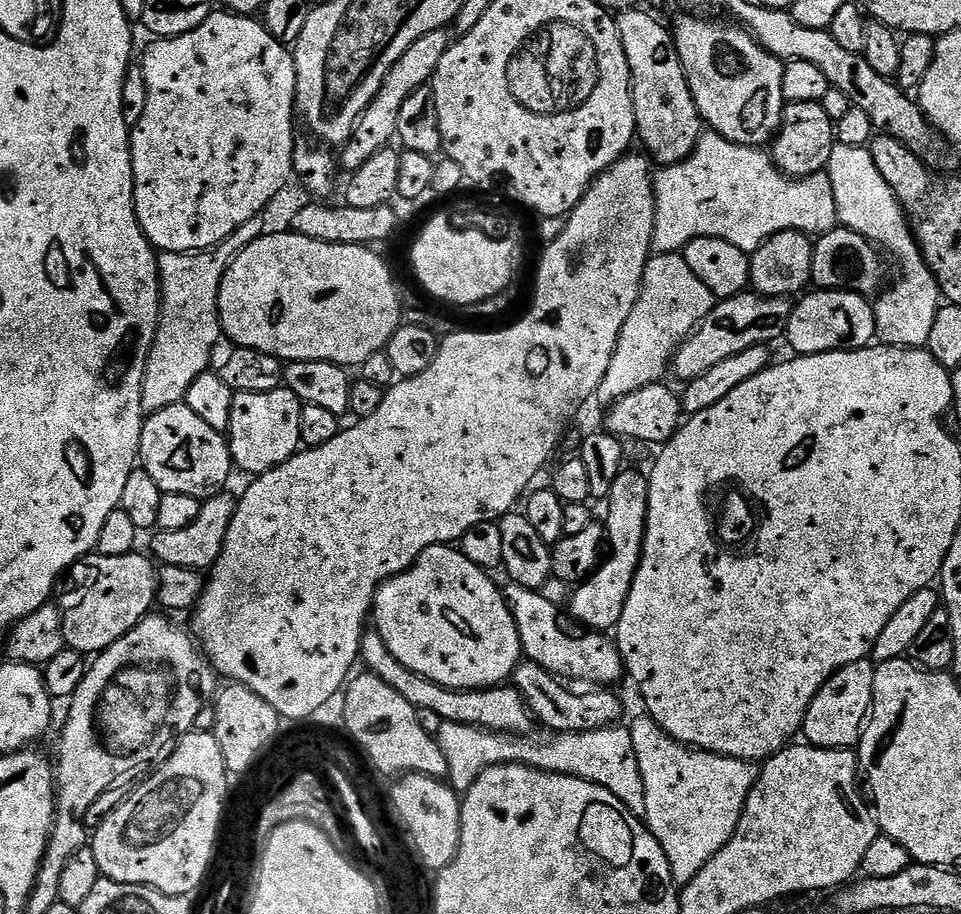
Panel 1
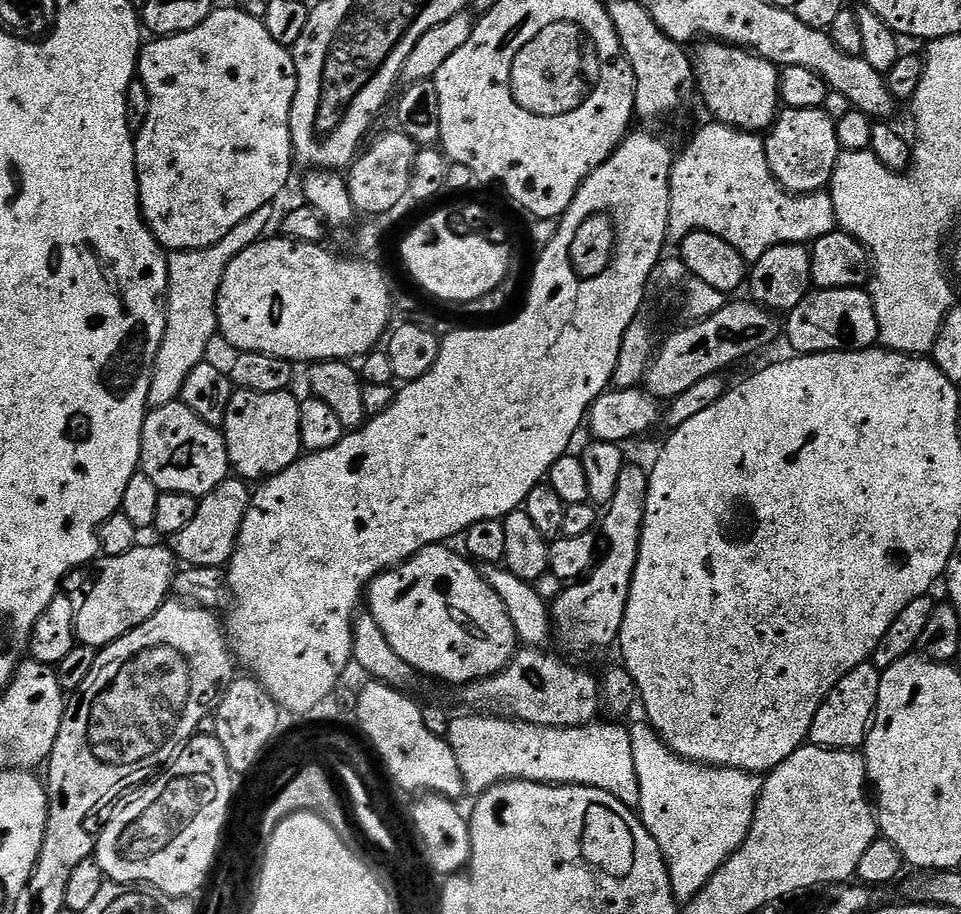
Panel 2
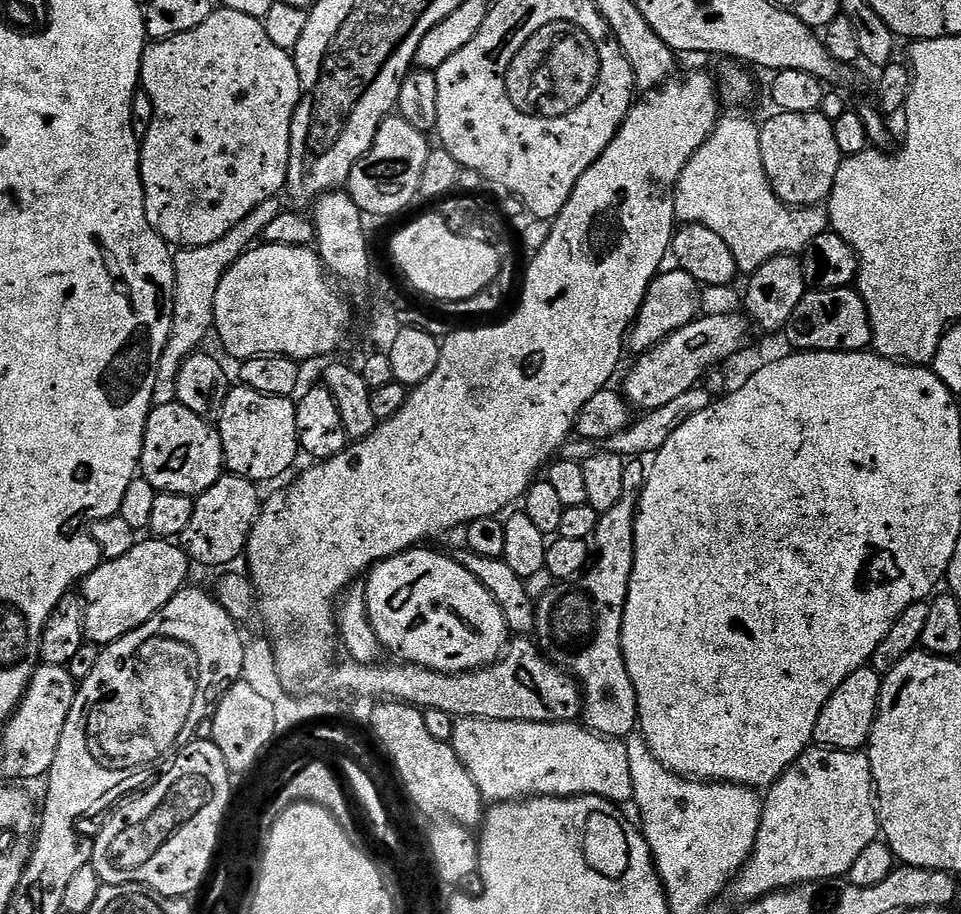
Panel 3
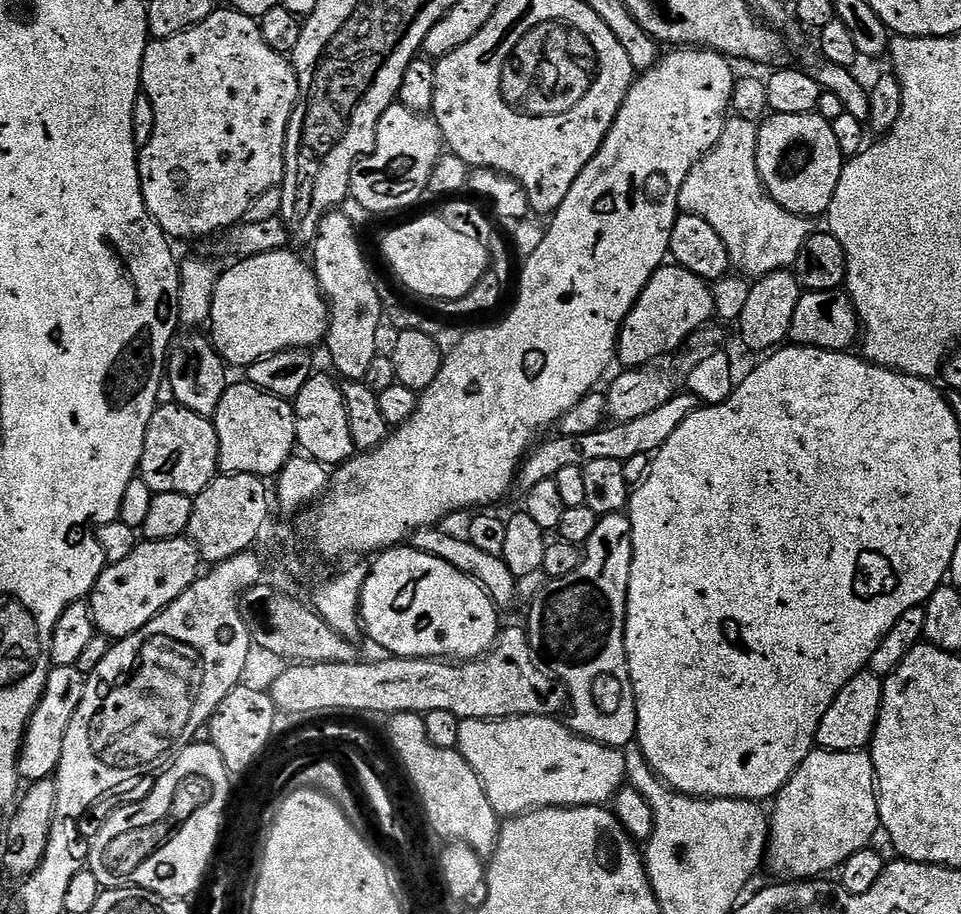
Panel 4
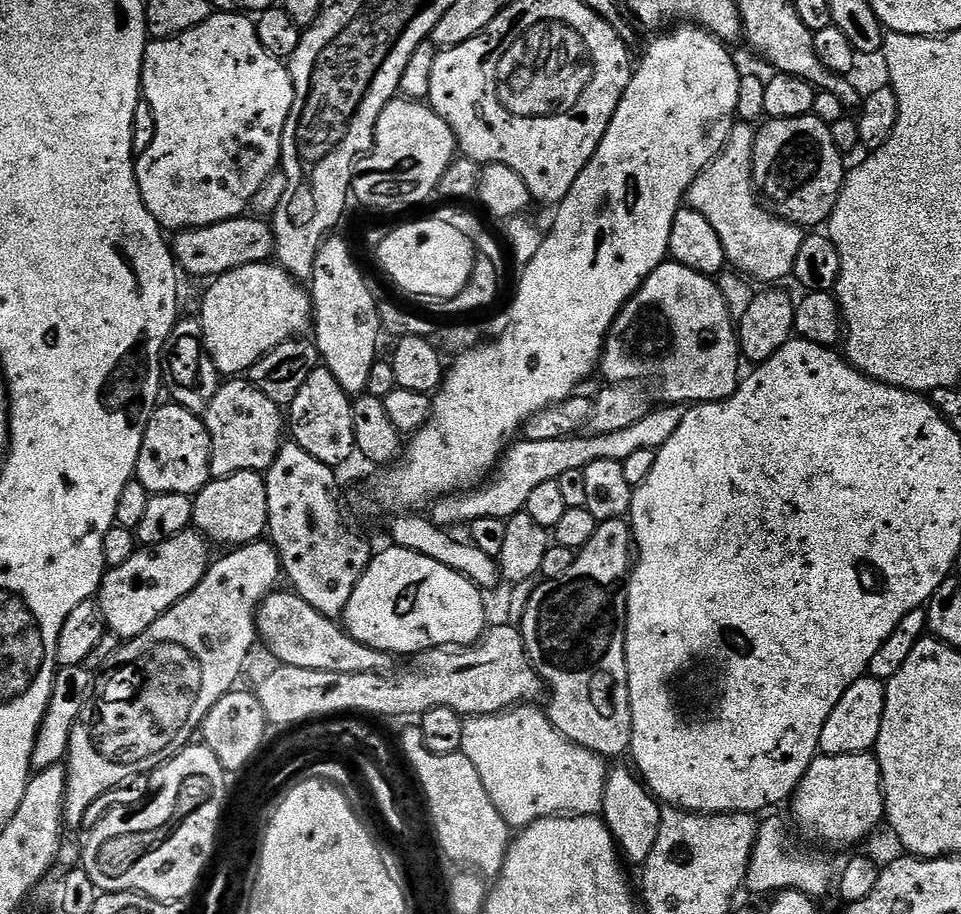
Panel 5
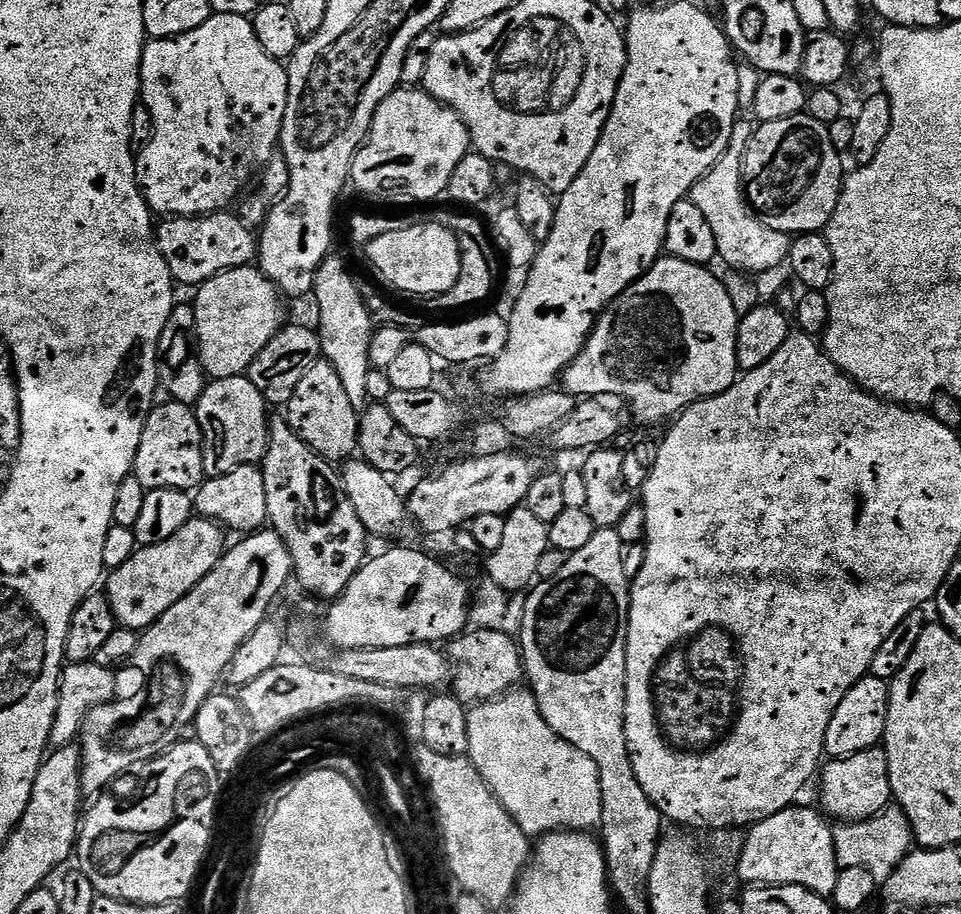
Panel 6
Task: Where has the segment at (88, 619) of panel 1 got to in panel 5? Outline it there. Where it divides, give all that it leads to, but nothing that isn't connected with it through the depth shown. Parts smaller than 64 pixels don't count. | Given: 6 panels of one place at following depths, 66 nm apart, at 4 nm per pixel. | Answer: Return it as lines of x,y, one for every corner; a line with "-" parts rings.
189,530
179,532
166,542
137,547
135,554
126,558
122,566
108,568
98,593
105,629
124,642
141,636
154,622
158,622
158,618
162,618
162,614
186,598
198,582
202,582
210,563
208,548
209,541
201,532

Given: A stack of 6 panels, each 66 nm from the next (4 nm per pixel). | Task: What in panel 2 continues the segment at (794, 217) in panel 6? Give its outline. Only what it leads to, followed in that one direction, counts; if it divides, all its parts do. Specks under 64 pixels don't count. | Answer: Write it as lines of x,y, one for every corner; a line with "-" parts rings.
823,107
807,108
784,108
772,121
772,127
767,129
763,137
764,154
766,162
772,171
772,177
780,184
781,188
789,194
803,194
805,192
819,192
827,189
832,183
832,175
840,161
842,149
836,134
836,120
829,116

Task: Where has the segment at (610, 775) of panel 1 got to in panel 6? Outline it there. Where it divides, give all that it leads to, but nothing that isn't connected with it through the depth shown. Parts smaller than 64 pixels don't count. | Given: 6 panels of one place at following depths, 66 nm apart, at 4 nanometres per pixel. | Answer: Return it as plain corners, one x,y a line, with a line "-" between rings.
513,690
505,694
505,696
500,696
497,700
490,700
486,704
477,704
468,708
468,729
470,730
468,759
476,767
478,774
482,774
482,778
490,786
490,790
496,795
498,802
508,811
510,818
523,830
525,836
529,838
543,838
549,832
559,832
561,830
588,832
589,830
599,829
600,819
602,818
602,785
598,783
598,766
594,766
594,758
582,754
582,750
570,746
570,742
566,742
557,732
550,730
546,718
542,718
540,713
536,695
531,690
520,691

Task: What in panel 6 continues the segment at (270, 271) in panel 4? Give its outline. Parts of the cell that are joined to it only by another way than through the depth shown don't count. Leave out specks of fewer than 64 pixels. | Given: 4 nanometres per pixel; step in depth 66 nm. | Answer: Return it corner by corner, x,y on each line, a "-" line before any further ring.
256,266
235,268
229,272
218,274
207,280
205,284
199,285
195,292
196,343
205,377
212,380
221,380
222,378
245,375
248,367
254,362
254,358
258,358
258,354
262,354
266,342
270,342
270,338
277,336
280,329
285,327
285,301
282,299
280,292

